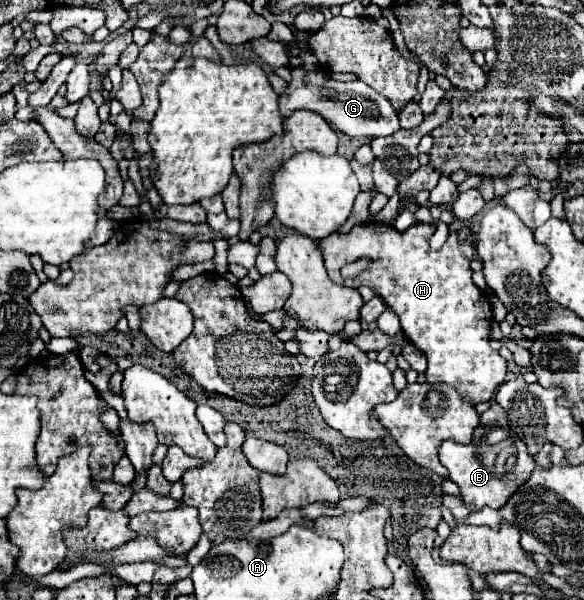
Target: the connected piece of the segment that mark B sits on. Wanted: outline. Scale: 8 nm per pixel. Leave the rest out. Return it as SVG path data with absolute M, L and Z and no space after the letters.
M519 439L519 453L515 453L513 447L495 449L495 445L489 445L487 449L483 449L481 445L473 445L473 443L461 445L455 441L443 441L439 447L439 461L449 469L449 479L459 485L461 497L471 511L479 511L483 507L499 509L517 491L517 487L527 481L527 477L535 467L551 465L549 461L551 447L553 447L551 443L545 443L543 451L539 451L537 455L529 455L521 439Z

